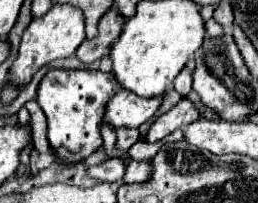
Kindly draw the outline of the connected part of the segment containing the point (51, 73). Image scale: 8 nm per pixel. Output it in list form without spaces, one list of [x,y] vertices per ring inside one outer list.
[[[54,68],[46,72],[46,76],[38,86],[36,102],[40,104],[40,108],[48,118],[48,142],[56,150],[58,160],[62,164],[82,162],[96,148],[102,146],[100,136],[102,110],[116,92],[118,86],[114,86],[114,74],[110,72],[104,74],[100,70],[64,70],[64,68]]]

